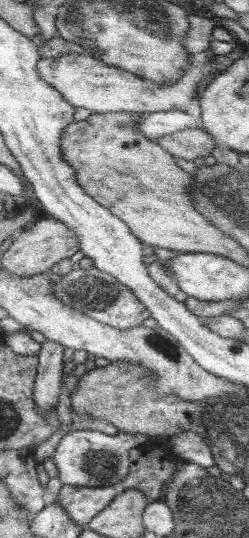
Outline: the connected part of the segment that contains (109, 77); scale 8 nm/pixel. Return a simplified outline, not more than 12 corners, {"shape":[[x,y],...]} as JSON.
{"shape":[[90,54],[40,58],[38,75],[74,108],[182,111],[201,119],[197,85],[193,58],[154,83]]}

